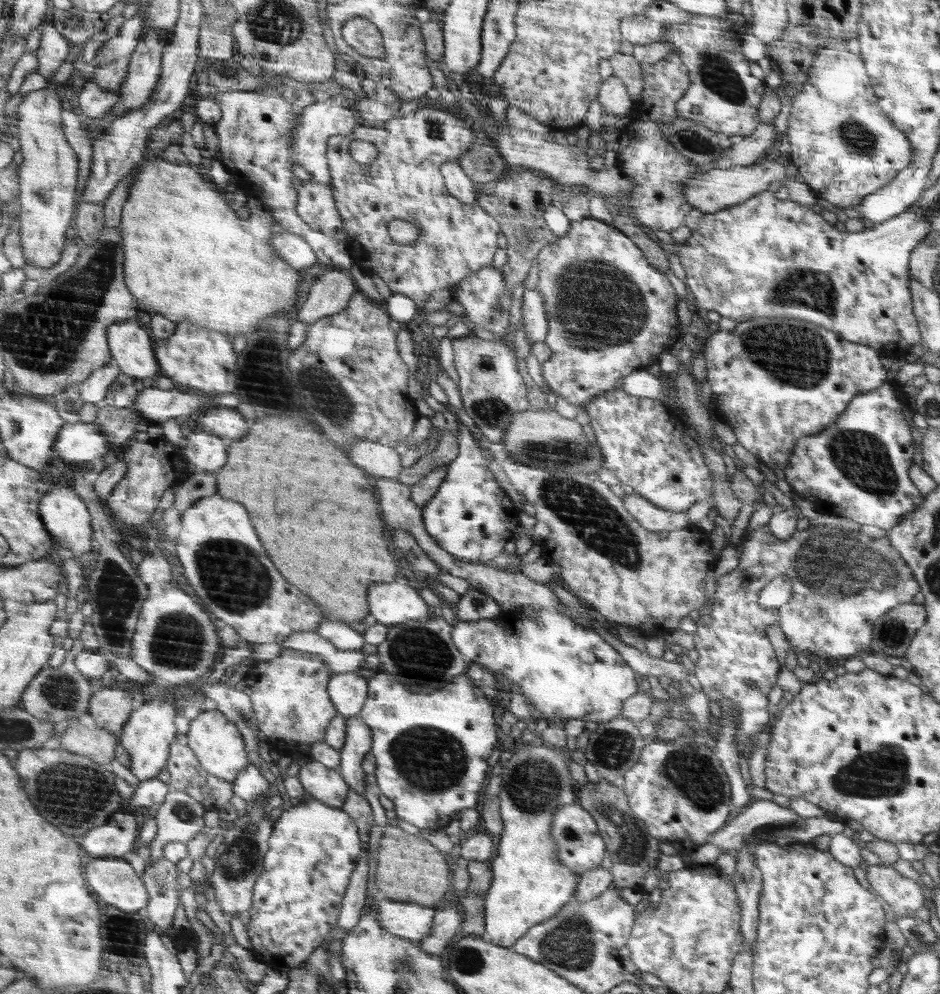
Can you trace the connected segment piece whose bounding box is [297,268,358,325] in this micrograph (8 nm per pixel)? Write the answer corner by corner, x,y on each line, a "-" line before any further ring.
333,268
326,271
322,276
318,277
309,290
309,294
297,314
297,320
303,321
308,325
314,323
316,319
326,317
326,315
338,314
350,300
352,294
358,292
355,280
350,277
347,271
341,268

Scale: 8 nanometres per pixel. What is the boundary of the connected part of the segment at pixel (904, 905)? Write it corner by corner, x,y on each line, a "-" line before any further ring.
870,865
866,878
872,891
897,911
907,913
924,904
922,888
912,878
898,874
892,865

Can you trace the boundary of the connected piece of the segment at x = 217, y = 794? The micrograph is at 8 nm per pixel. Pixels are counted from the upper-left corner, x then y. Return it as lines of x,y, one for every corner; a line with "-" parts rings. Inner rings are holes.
172,743
167,770
171,774
173,789
188,792
209,811
222,810
235,794
235,785
208,772
189,744

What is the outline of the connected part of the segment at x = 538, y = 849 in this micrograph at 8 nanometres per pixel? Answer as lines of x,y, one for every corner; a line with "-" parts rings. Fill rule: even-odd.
578,718
568,719
565,726
567,742
562,750
550,750
550,746
540,741
520,746
512,757
506,761
502,772
500,784
500,814
504,830
502,836
496,839
498,849
496,858
492,860
492,884
484,896
484,922
485,932
483,940
504,948
511,948
536,924
552,918
560,907
564,906
575,894
580,874
572,871
568,865
558,859
558,845
552,837
552,818
560,806
576,802
576,788
570,778
570,762
572,752
576,748
577,737
585,729
584,720

